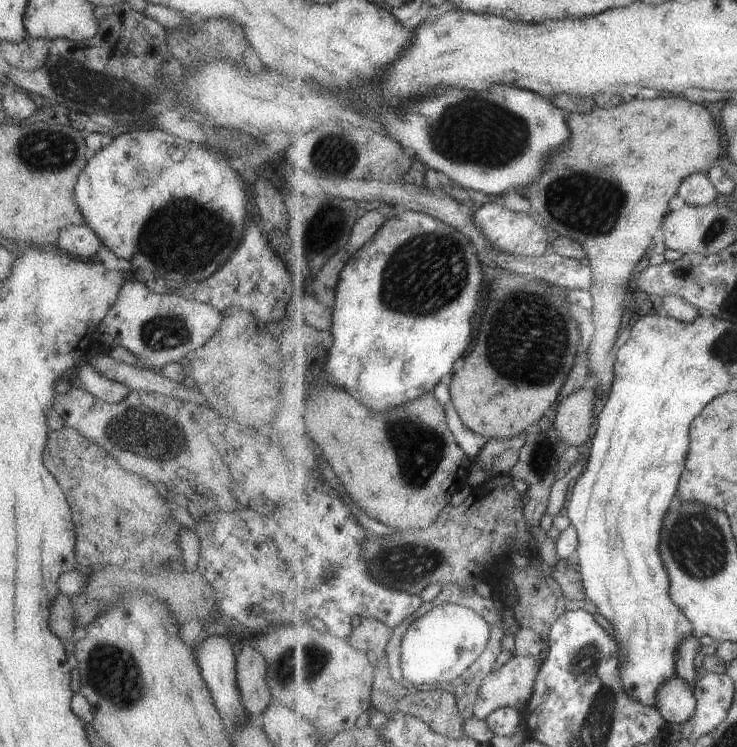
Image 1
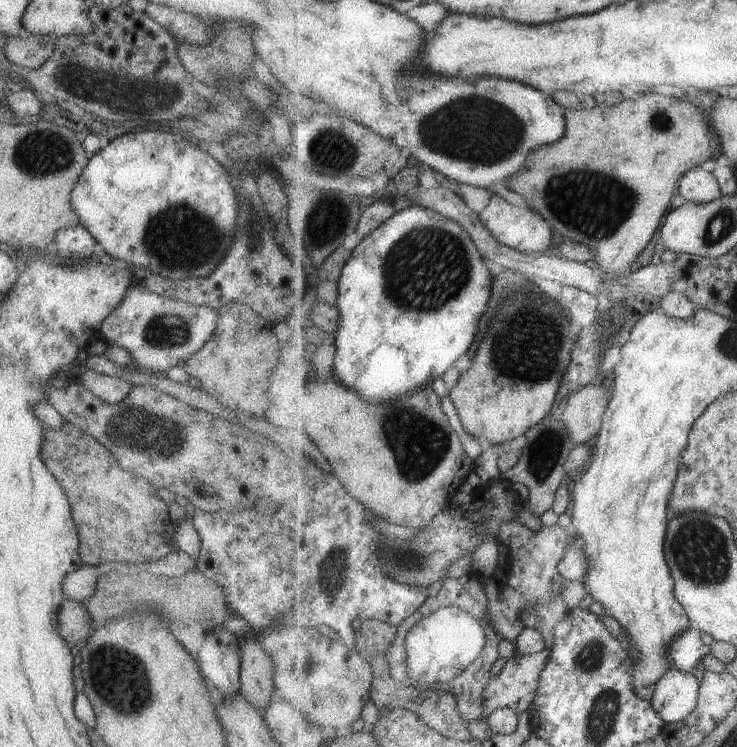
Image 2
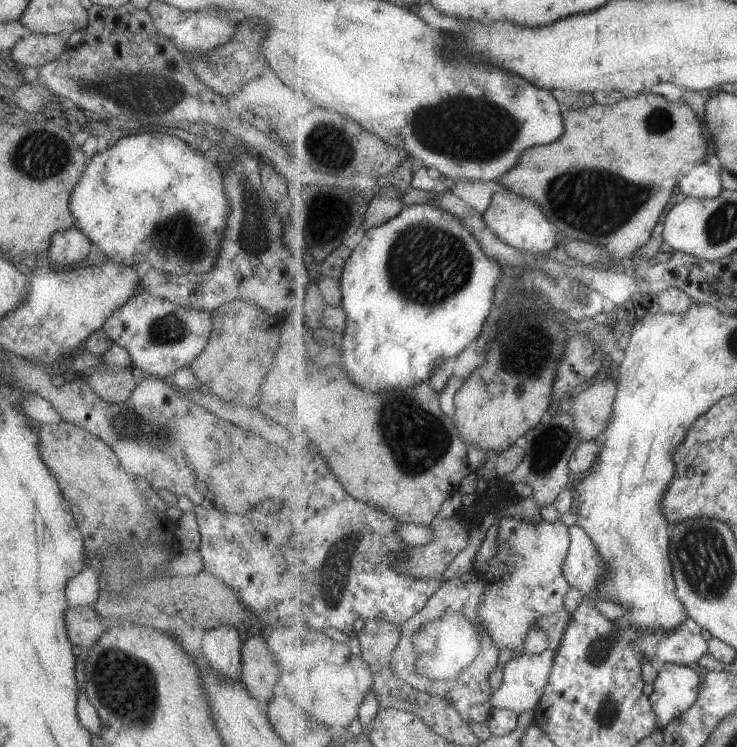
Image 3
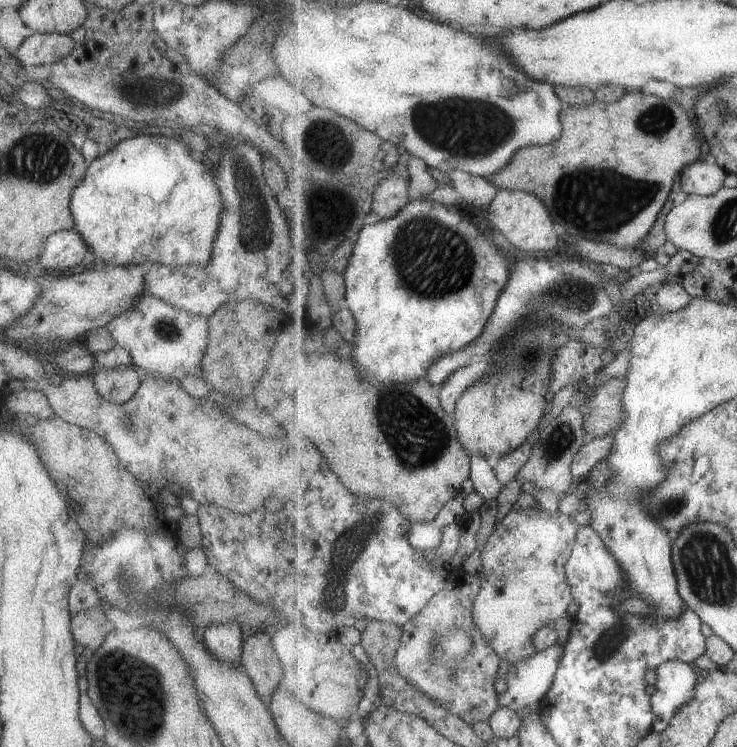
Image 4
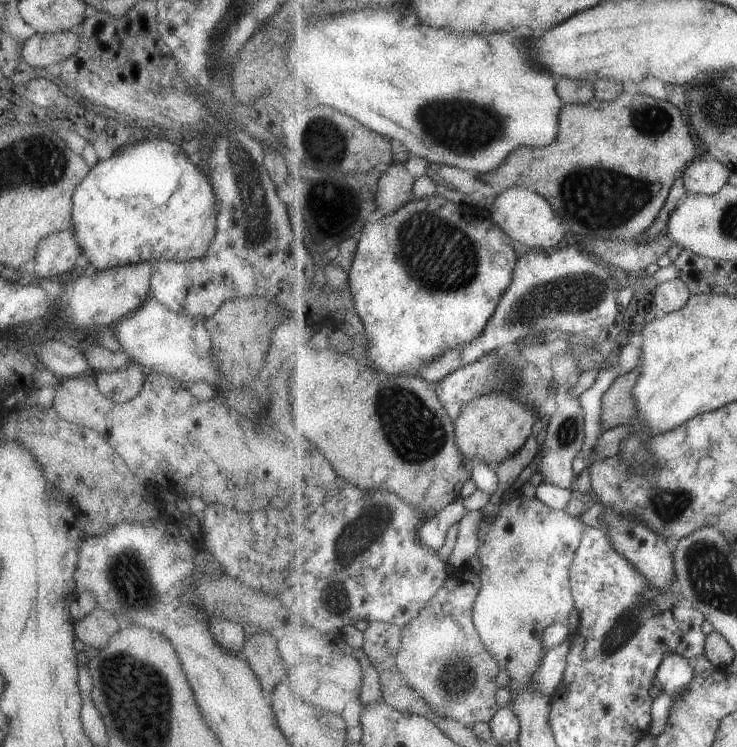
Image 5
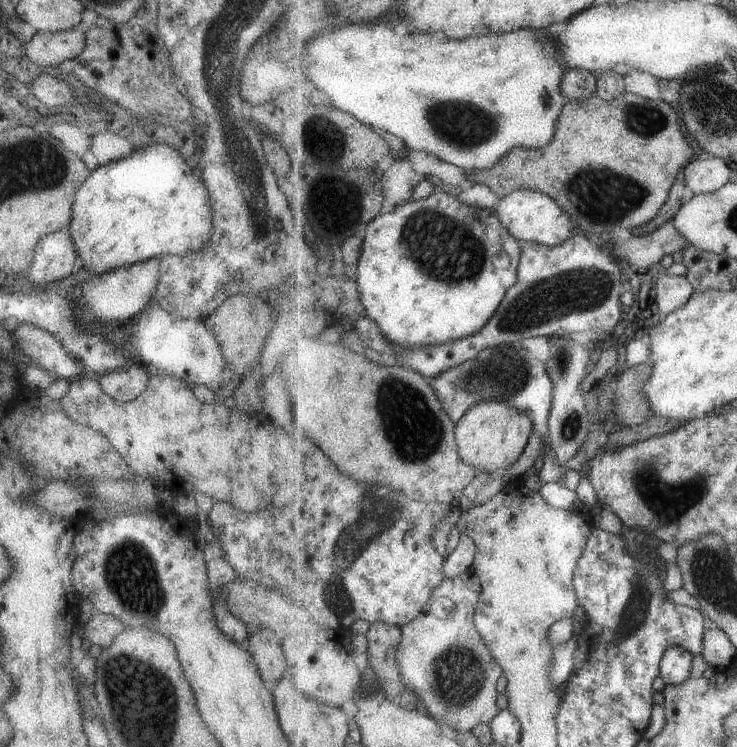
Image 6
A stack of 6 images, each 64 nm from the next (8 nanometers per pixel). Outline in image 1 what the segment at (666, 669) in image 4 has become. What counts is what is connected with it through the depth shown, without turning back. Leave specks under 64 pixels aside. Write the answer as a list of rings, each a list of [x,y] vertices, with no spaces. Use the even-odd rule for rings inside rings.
[[[675,676],[659,688],[657,707],[667,722],[683,724],[695,714],[698,705],[696,686]]]

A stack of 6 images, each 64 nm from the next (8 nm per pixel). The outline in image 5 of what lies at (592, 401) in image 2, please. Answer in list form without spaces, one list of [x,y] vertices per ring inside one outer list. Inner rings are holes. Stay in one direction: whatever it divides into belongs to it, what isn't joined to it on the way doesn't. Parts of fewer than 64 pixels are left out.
[[[640,364],[632,372],[619,376],[601,397],[601,432],[621,425],[631,425],[638,413],[631,395],[640,374]]]

